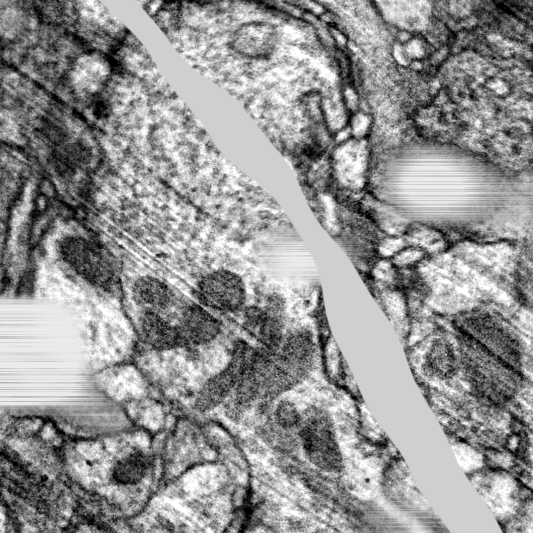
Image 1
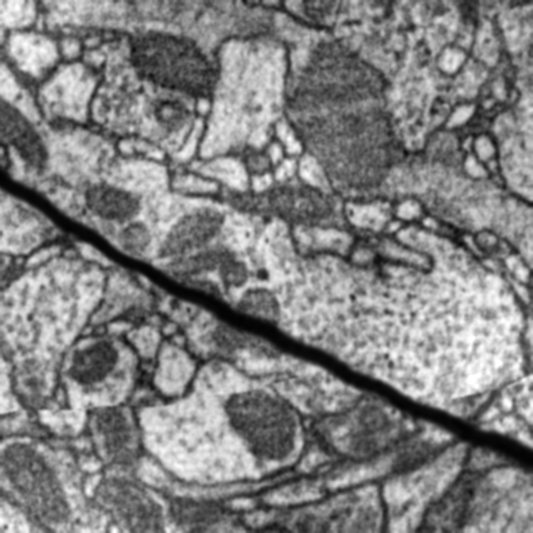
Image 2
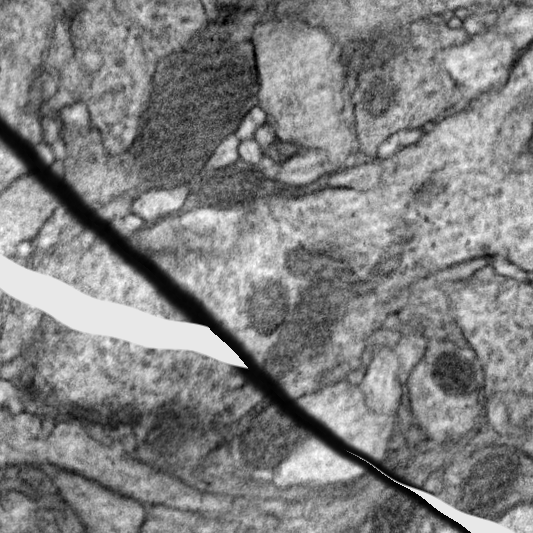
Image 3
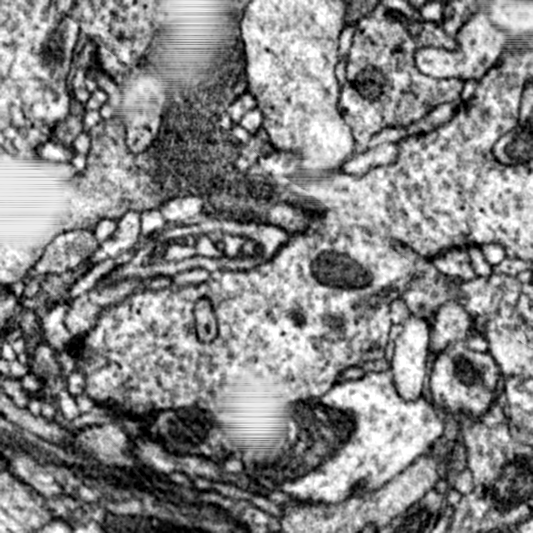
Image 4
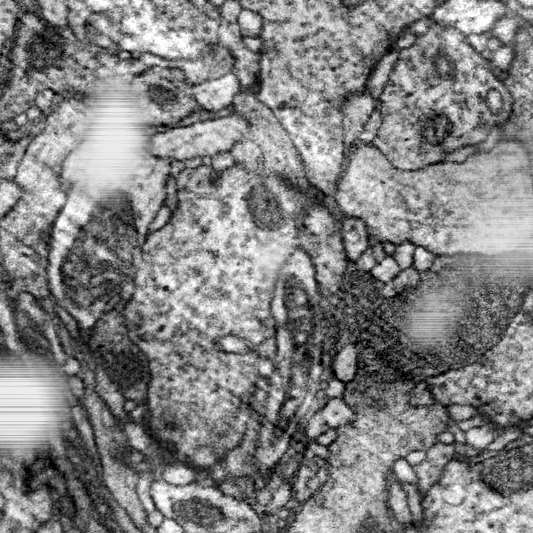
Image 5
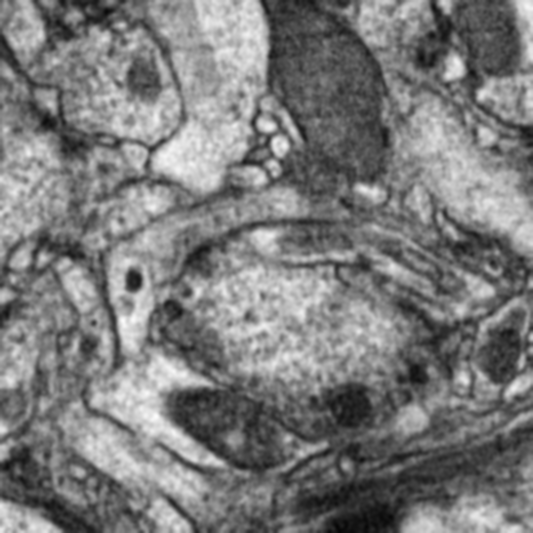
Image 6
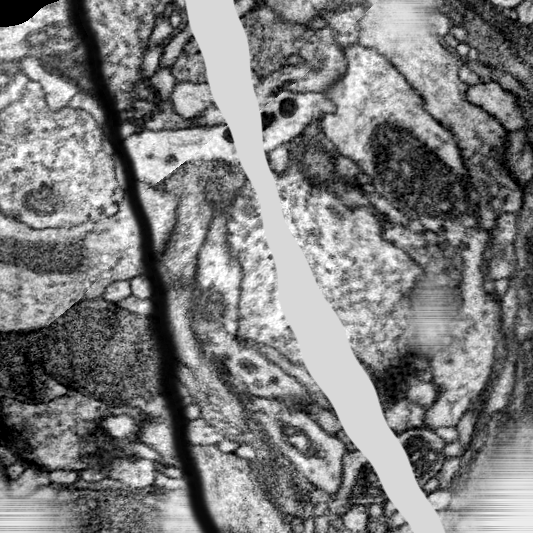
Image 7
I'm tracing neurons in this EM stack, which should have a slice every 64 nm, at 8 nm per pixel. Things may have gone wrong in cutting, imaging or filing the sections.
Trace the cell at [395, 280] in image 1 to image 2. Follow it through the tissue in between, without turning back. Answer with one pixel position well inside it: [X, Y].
[258, 183]

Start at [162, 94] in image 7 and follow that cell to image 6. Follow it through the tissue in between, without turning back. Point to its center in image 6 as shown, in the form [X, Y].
[44, 256]

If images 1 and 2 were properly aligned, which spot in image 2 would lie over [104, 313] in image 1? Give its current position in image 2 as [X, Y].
[212, 407]

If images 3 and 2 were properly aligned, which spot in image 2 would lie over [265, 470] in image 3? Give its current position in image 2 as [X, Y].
[267, 460]

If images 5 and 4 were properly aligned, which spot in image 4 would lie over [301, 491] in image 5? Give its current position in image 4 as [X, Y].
[56, 261]

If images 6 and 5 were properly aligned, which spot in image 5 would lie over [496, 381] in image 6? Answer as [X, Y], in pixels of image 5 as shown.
[172, 506]

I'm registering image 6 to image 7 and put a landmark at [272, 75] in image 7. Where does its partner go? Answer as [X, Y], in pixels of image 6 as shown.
[73, 320]

